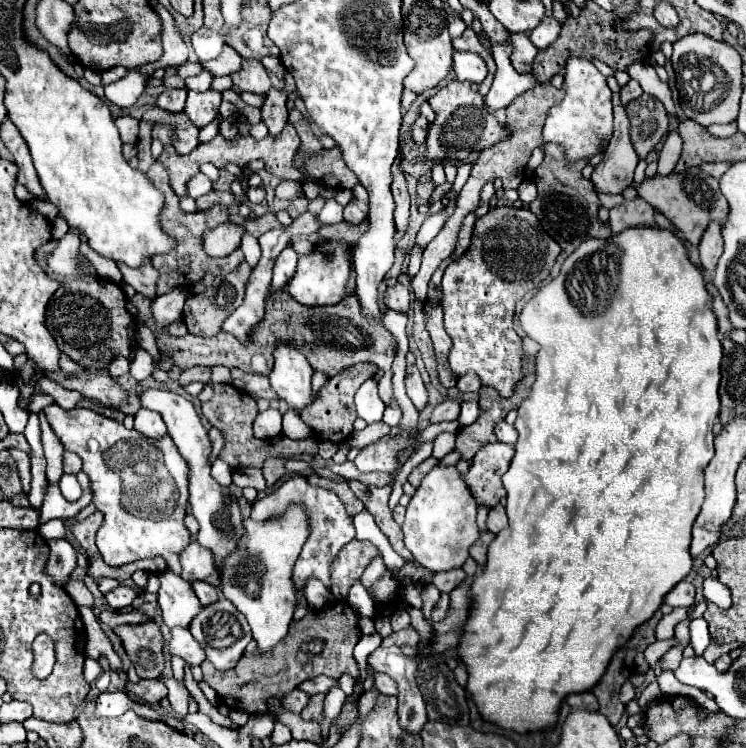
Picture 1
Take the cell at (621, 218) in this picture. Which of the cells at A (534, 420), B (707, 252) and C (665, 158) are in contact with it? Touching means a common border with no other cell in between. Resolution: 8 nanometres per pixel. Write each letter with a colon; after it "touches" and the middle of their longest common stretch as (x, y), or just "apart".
A: touches (633, 226)
B: apart
C: apart

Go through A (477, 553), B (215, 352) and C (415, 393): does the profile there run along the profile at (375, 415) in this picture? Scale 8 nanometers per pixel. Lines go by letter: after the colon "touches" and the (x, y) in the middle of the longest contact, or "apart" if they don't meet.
A: apart
B: touches (380, 395)
C: apart

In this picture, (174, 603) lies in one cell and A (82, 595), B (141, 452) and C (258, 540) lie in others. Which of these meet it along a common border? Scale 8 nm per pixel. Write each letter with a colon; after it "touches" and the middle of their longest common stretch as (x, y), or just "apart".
A: apart
B: touches (173, 571)
C: apart

